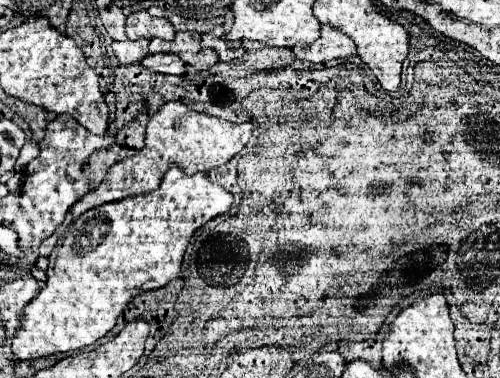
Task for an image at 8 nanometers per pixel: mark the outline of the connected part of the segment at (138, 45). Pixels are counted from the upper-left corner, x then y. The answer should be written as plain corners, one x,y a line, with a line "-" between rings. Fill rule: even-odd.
122,40
122,42
112,42
112,50
120,64
132,64
140,62
148,54
148,40

